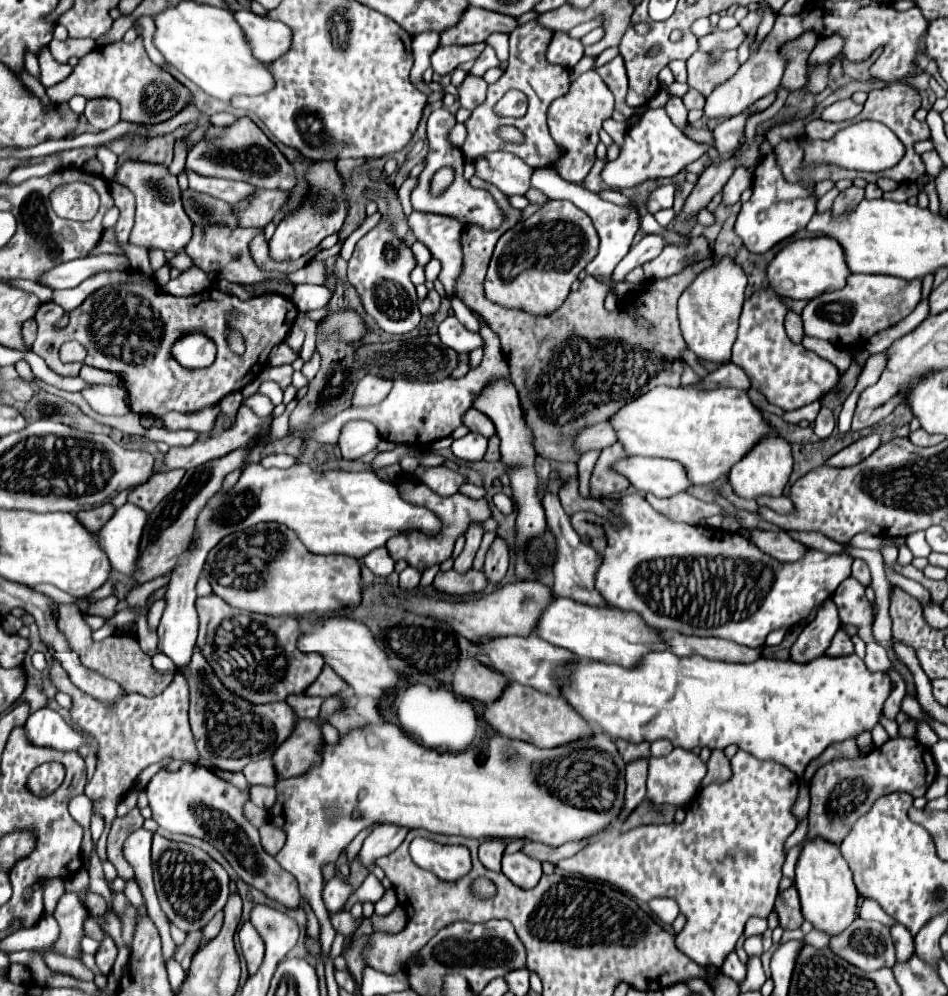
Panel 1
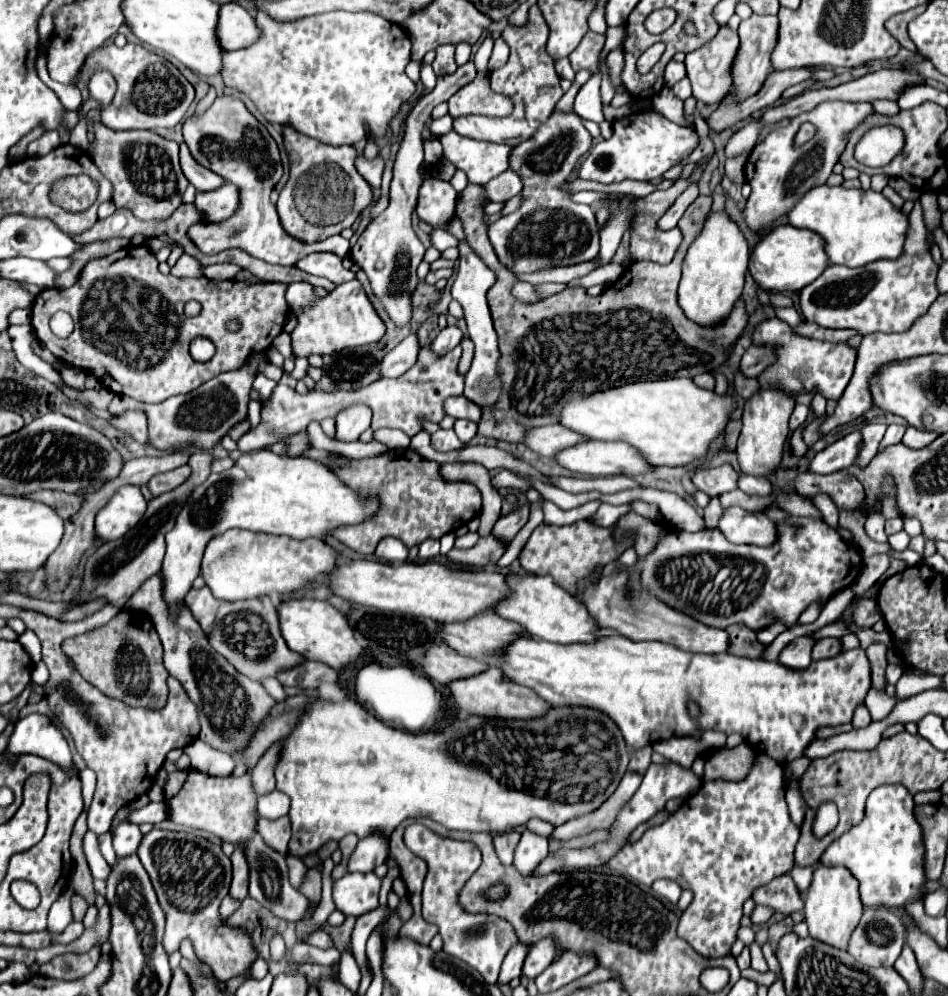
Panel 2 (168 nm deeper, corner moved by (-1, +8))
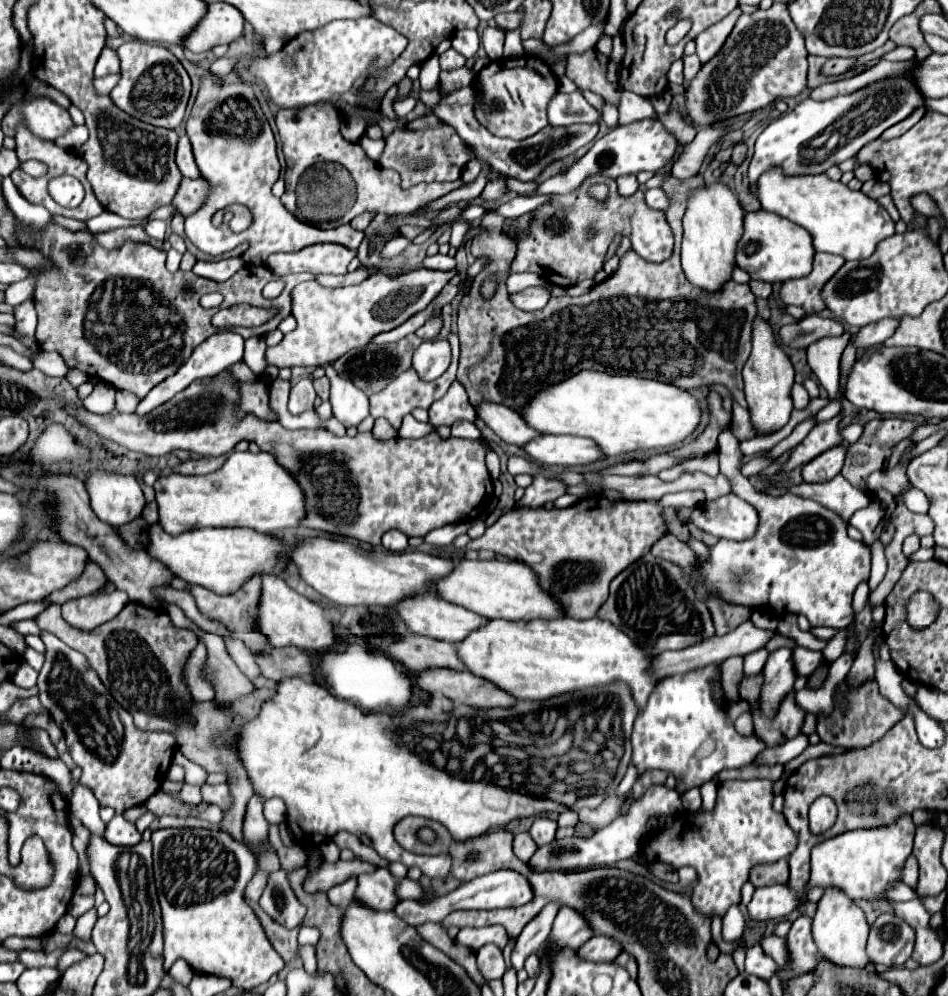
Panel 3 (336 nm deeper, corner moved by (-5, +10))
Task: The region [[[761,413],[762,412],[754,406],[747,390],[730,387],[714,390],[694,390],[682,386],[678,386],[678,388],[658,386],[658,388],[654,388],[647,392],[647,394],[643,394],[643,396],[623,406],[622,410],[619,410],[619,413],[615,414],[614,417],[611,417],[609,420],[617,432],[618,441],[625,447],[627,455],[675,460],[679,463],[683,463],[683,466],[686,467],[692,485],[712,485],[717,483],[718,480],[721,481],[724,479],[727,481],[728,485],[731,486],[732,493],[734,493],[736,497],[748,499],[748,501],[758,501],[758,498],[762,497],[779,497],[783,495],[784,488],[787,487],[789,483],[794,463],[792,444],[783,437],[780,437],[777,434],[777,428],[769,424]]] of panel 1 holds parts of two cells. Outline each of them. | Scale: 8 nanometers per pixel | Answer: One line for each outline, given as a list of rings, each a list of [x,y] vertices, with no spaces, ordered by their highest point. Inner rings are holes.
[[[658,386],[623,406],[609,420],[627,455],[675,460],[686,467],[692,485],[712,485],[725,480],[731,468],[751,453],[762,439],[778,435],[777,428],[761,413],[747,390]]]
[[[779,435],[769,436],[762,439],[751,453],[737,462],[725,480],[736,497],[748,499],[748,501],[758,501],[758,498],[762,497],[779,497],[783,495],[784,488],[789,483],[793,463],[792,444]]]

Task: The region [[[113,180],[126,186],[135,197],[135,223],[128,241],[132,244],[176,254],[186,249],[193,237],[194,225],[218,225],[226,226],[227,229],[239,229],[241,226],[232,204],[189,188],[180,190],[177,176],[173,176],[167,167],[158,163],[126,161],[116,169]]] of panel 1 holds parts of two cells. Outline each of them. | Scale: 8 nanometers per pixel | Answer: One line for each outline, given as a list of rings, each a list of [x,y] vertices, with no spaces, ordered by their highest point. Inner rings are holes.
[[[126,161],[116,169],[113,180],[126,186],[136,201],[135,223],[128,242],[148,249],[158,248],[171,254],[186,249],[193,237],[194,225],[182,206],[182,190],[177,183],[177,176],[173,176],[167,167],[158,163]]]
[[[182,190],[181,203],[185,214],[193,225],[198,226],[226,226],[227,229],[239,229],[239,217],[232,204],[228,204],[211,194],[196,190]]]

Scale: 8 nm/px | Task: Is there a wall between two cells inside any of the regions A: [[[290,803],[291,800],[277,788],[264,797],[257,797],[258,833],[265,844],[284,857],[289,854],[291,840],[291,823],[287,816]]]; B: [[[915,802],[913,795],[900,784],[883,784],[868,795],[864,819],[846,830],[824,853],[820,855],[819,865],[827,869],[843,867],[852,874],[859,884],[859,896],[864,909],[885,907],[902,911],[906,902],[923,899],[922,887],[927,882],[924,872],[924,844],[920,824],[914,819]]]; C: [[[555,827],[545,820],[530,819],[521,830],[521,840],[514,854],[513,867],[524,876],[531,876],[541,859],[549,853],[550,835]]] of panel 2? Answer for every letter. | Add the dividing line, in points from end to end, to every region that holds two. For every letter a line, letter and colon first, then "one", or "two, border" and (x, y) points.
A: two, border (286, 815), (276, 819), (258, 818)
B: one
C: two, border (524, 828), (529, 828), (538, 834), (549, 837)

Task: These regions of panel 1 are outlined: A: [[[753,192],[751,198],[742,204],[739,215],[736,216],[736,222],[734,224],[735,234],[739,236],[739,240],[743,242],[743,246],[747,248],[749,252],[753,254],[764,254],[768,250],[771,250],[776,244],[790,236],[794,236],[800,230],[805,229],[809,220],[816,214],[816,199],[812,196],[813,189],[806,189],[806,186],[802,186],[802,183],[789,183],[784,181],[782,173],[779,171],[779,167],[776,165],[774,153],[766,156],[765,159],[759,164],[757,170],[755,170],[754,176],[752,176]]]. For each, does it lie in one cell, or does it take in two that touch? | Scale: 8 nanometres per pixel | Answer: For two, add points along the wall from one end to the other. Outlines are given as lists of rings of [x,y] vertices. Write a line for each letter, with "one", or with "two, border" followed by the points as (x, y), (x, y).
A: one

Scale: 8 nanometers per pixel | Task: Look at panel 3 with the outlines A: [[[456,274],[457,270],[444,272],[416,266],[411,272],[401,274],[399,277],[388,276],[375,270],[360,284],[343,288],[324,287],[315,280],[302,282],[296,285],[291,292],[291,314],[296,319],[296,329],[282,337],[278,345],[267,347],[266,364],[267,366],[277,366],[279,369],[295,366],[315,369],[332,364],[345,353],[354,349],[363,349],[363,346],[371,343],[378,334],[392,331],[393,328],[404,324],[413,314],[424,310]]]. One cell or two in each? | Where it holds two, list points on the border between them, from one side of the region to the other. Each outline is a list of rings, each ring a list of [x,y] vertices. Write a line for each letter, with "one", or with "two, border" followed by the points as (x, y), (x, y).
A: one

